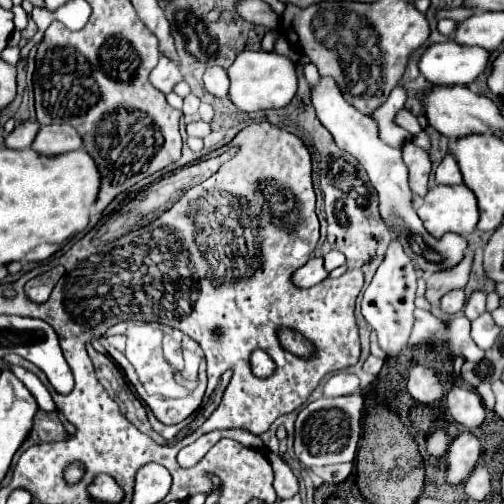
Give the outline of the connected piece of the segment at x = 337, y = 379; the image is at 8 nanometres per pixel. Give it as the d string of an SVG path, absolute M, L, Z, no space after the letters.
M337 372L333 374L325 386L323 386L323 396L339 397L353 394L360 391L360 380L355 374L349 372Z

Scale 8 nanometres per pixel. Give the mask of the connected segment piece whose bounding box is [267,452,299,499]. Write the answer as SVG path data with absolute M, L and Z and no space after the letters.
M269 452L269 462L273 466L275 472L275 492L278 499L290 499L299 492L299 480L297 476L291 472L291 468L281 460L279 454Z

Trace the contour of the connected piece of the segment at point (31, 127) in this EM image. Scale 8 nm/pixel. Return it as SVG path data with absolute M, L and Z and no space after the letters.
M23 122L23 124L15 126L15 130L11 134L5 136L5 146L13 148L13 150L29 148L37 130L39 130L39 122Z

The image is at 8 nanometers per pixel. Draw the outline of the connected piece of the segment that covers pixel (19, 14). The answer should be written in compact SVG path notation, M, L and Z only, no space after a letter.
M21 5L13 6L11 11L13 12L13 22L15 30L24 30L28 25L28 14L25 12Z

